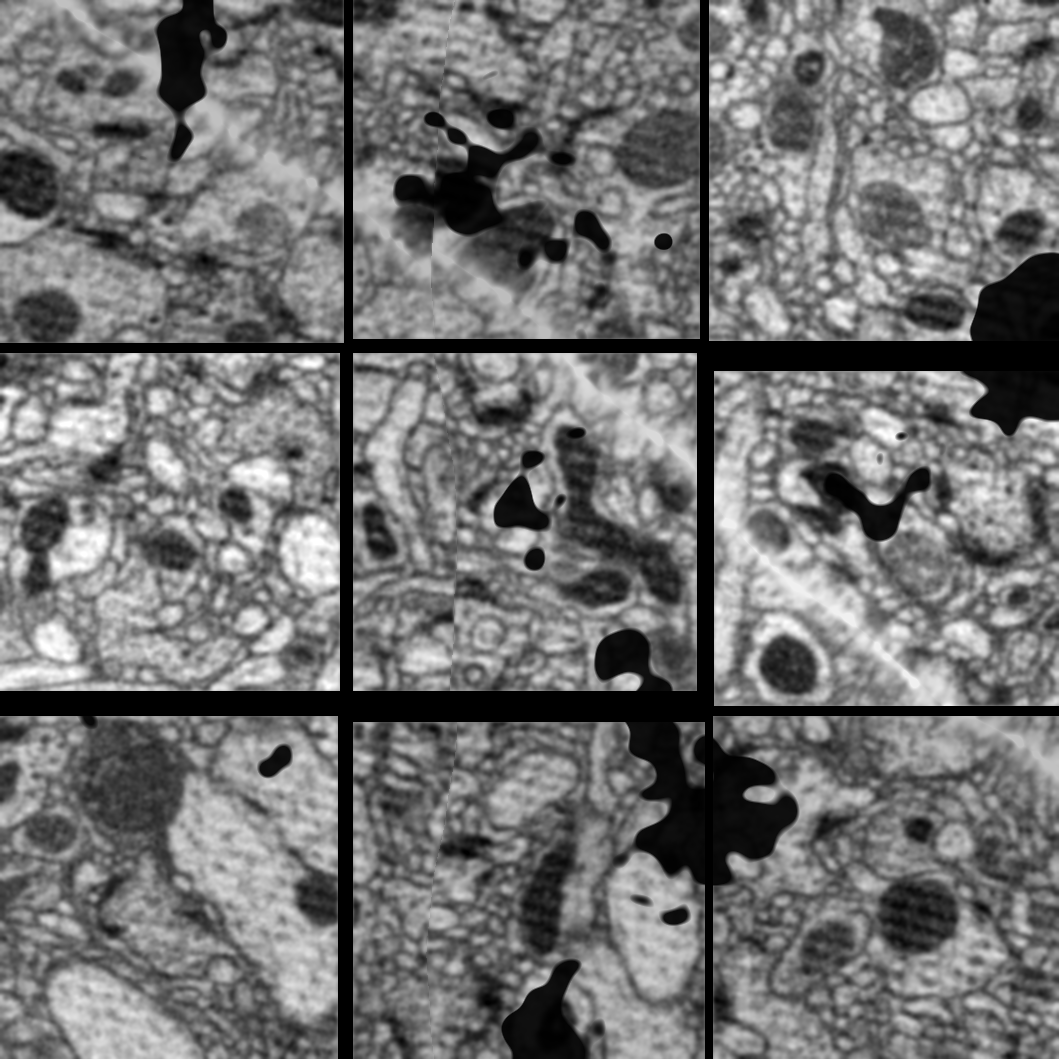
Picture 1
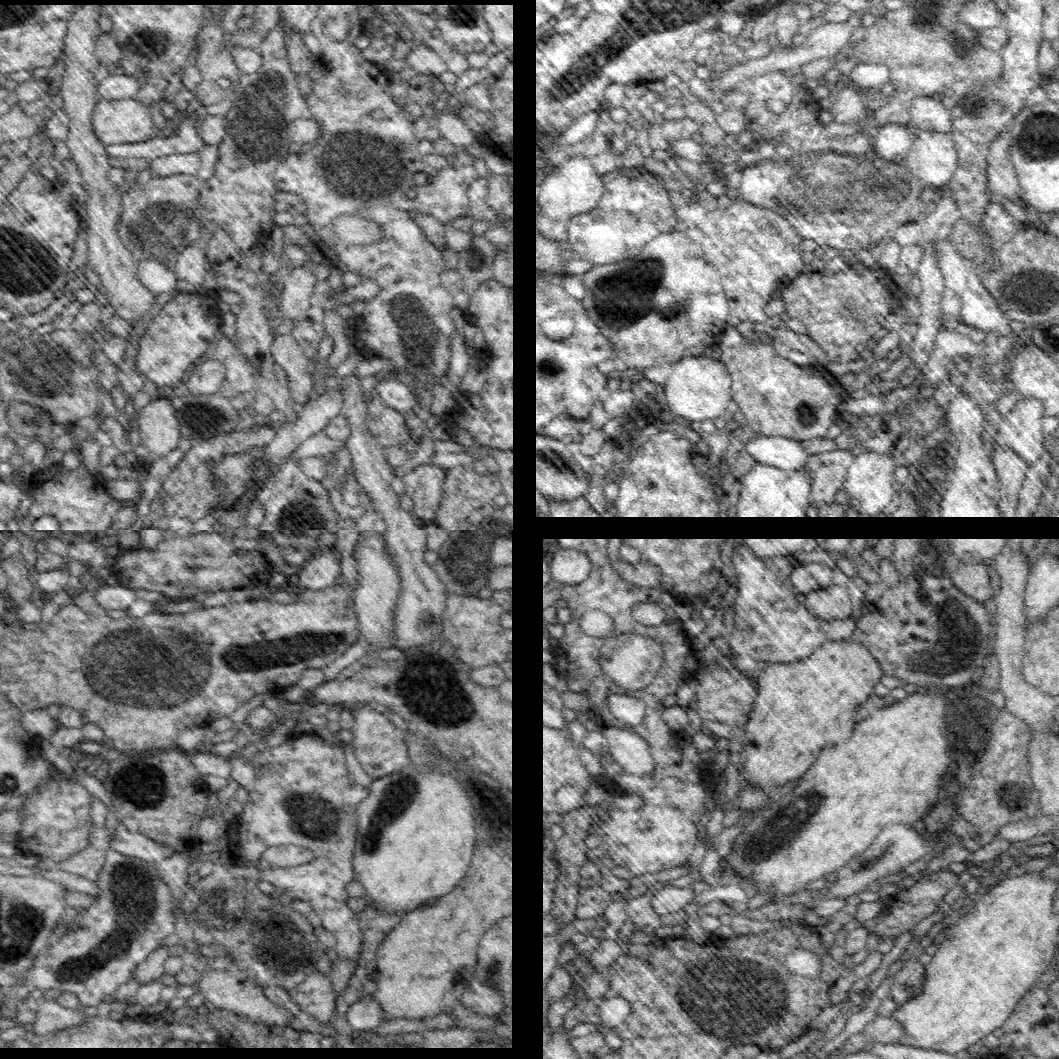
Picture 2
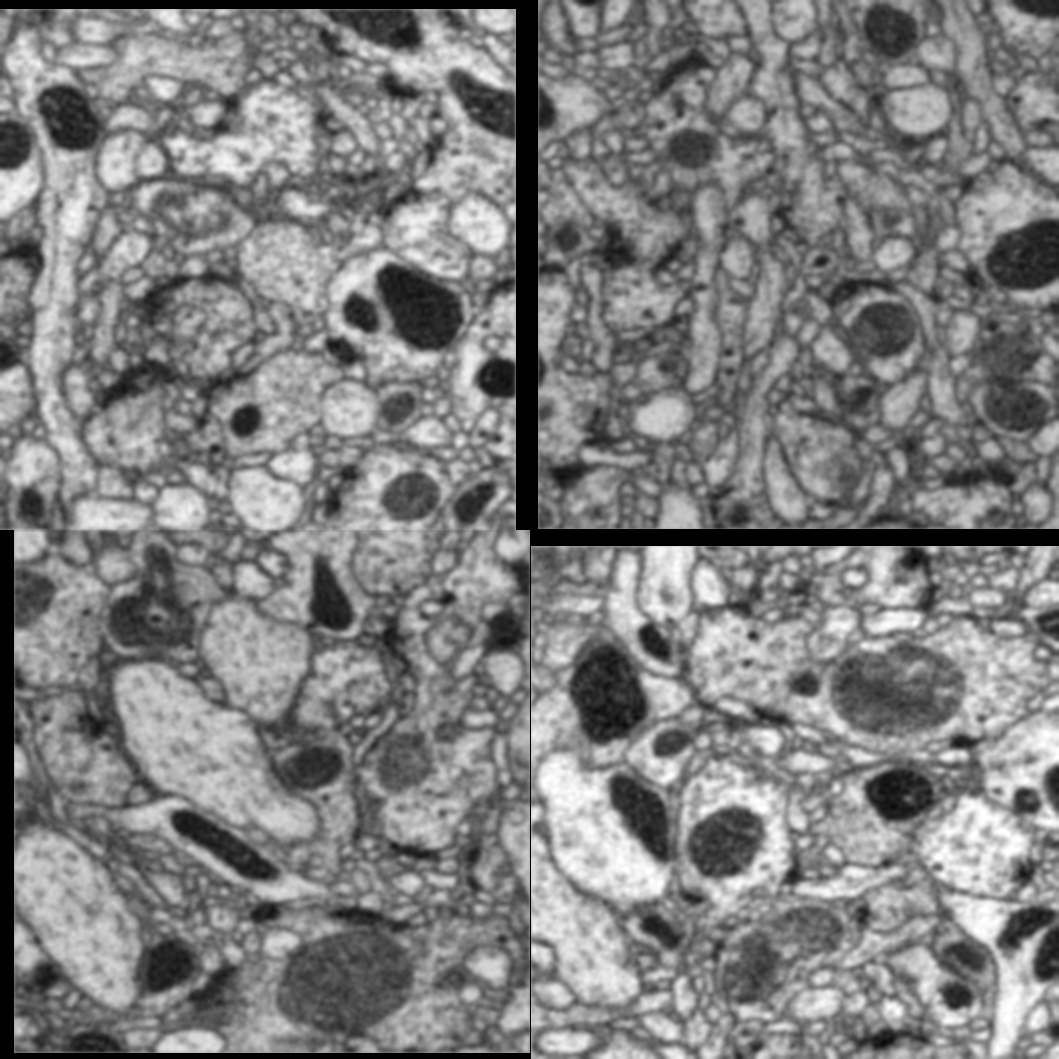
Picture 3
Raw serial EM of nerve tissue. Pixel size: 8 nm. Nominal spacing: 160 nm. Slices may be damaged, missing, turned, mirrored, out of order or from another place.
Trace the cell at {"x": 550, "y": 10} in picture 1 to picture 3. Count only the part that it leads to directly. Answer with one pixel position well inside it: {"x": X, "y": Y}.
{"x": 500, "y": 15}

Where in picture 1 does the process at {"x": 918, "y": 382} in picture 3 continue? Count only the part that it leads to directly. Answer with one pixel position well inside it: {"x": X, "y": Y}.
{"x": 873, "y": 466}

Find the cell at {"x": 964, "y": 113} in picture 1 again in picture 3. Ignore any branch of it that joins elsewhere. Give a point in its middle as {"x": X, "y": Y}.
{"x": 920, "y": 113}

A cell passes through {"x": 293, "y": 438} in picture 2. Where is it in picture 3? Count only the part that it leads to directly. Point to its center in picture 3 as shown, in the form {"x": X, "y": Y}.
{"x": 789, "y": 501}

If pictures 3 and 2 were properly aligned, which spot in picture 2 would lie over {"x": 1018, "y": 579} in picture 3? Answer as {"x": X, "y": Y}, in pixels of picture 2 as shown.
{"x": 23, "y": 552}

